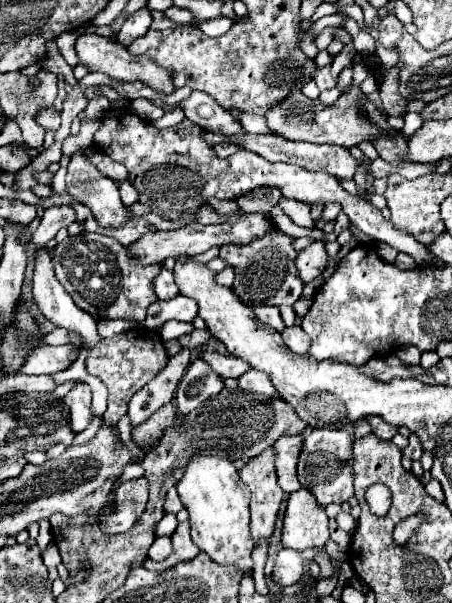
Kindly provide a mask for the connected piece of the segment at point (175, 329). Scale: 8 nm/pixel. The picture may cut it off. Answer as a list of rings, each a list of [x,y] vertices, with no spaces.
[[[170,320],[162,325],[160,337],[162,337],[164,341],[170,341],[170,339],[177,339],[181,335],[192,333],[192,331],[194,331],[192,323]]]

